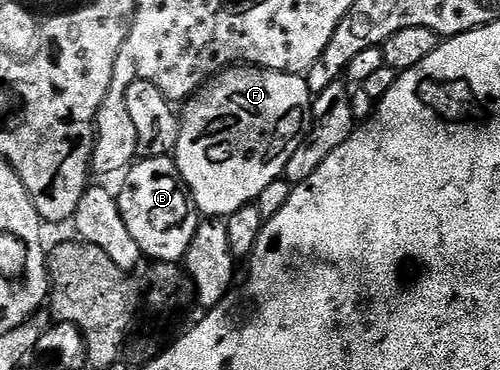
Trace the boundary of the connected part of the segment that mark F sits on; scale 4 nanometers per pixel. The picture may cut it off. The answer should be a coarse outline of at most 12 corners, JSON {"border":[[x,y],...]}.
{"border":[[215,74],[173,156],[204,218],[258,202],[311,121],[306,76]]}

